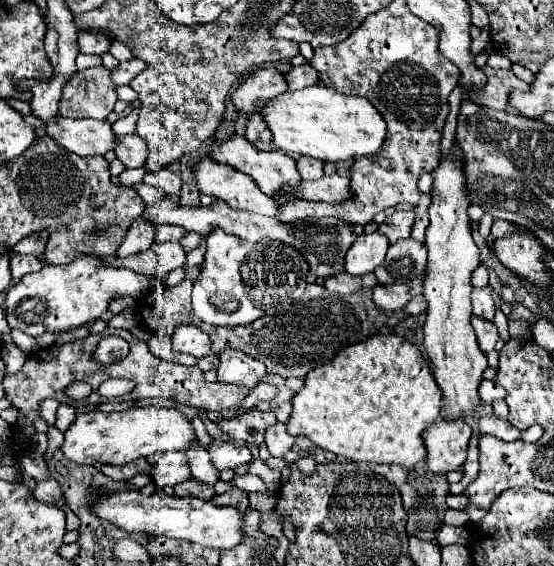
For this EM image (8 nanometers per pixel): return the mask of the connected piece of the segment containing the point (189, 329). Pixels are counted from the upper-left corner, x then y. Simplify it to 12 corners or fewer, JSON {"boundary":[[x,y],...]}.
{"boundary":[[192,324],[174,328],[172,350],[204,358],[210,338]]}

